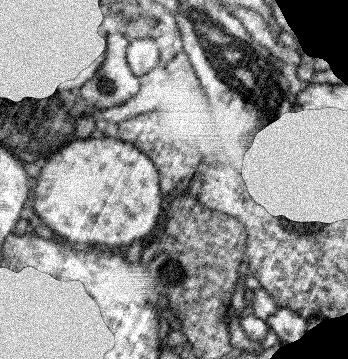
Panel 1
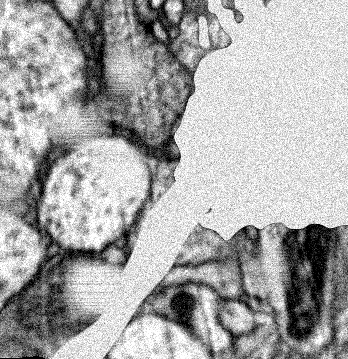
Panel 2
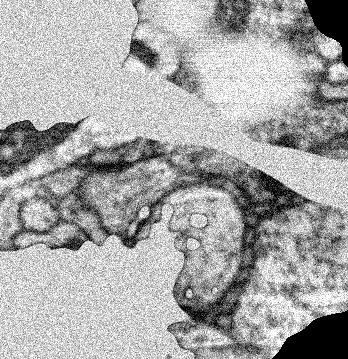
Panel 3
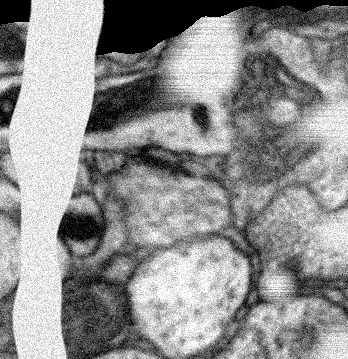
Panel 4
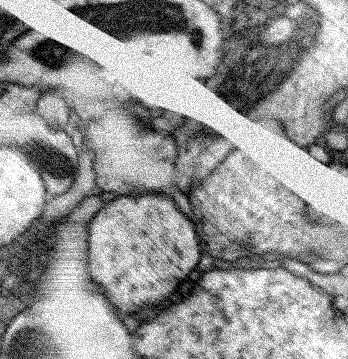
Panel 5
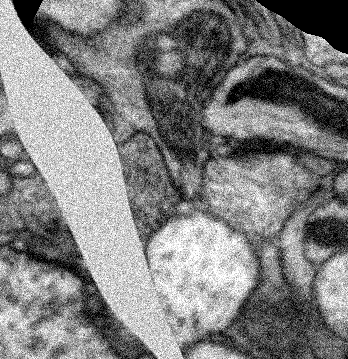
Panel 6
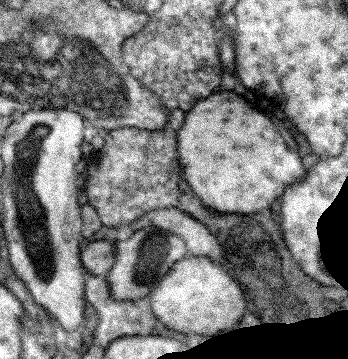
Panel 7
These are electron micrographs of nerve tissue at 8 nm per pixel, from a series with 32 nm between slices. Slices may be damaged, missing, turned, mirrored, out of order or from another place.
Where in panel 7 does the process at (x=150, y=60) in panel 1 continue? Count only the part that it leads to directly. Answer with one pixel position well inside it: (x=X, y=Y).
(x=97, y=257)

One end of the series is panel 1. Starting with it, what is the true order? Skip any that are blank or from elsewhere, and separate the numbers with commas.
1, 2, 3, 4, 5, 6, 7

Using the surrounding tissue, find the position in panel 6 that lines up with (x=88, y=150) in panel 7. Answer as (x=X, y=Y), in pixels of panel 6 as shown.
(x=235, y=144)

